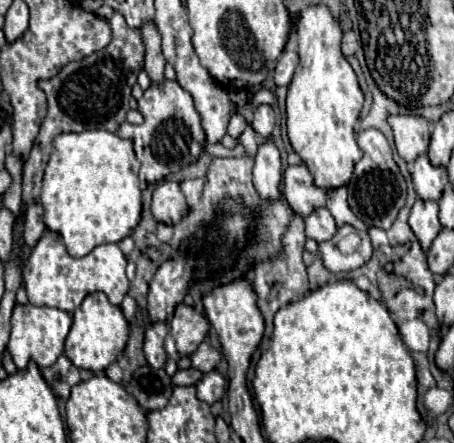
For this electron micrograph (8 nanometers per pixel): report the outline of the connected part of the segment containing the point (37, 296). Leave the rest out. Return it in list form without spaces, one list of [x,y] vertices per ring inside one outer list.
[[[46,232],[34,246],[24,268],[24,288],[30,304],[52,306],[64,312],[74,312],[90,292],[104,292],[112,304],[120,304],[128,292],[126,258],[118,244],[102,244],[84,258],[72,258],[60,234]]]

